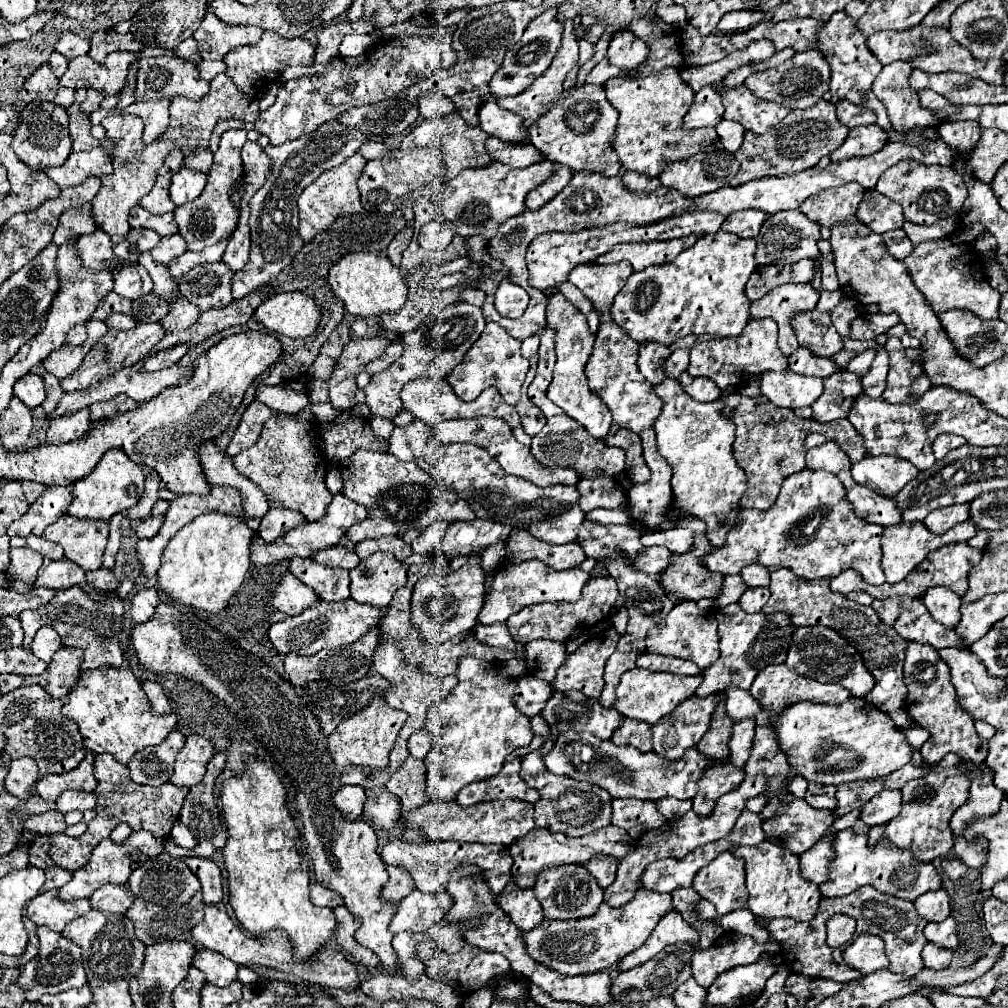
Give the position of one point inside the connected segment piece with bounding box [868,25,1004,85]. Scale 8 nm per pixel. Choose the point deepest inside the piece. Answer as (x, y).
(928, 50)

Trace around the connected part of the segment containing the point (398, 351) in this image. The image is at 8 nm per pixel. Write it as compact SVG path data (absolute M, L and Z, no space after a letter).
M402 341L400 343L390 343L385 353L380 357L372 360L368 365L366 365L366 370L374 375L387 369L396 361L402 357L402 353L404 352L404 345L402 345Z

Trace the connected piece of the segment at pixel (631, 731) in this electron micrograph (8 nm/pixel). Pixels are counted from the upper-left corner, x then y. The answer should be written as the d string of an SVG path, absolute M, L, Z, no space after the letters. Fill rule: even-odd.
M624 717L622 725L614 731L612 741L616 745L634 745L640 751L650 751L652 749L652 725Z

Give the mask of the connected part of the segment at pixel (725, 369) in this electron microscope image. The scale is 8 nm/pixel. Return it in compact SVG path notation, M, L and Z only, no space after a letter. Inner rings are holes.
M764 317L764 319L750 319L744 331L740 333L740 337L696 341L690 347L688 373L694 377L700 377L700 375L710 377L722 389L728 385L746 383L750 377L764 373L764 371L784 371L788 359L780 353L776 337L778 337L776 321L770 317Z

